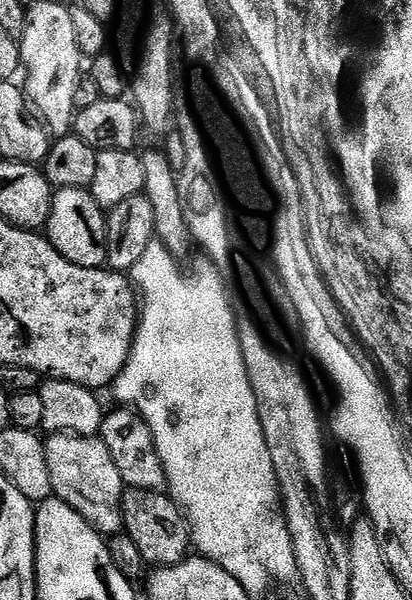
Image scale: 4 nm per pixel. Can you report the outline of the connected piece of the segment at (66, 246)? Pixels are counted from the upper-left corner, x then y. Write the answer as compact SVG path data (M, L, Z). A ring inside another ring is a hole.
M60 189L55 192L50 218L44 230L50 244L73 265L85 269L103 268L110 260L110 223L107 210L89 189Z

